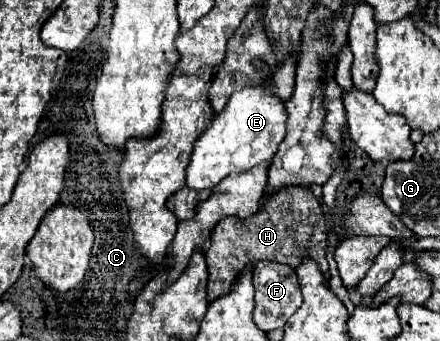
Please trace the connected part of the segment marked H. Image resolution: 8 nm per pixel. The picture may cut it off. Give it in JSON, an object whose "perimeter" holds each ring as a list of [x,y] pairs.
{"perimeter":[[[286,186],[280,188],[274,196],[266,196],[262,208],[246,218],[224,218],[214,228],[214,234],[210,238],[210,248],[206,252],[208,262],[208,302],[214,298],[220,298],[228,294],[234,280],[246,270],[246,266],[252,266],[260,260],[270,262],[284,262],[290,266],[300,264],[302,256],[308,256],[316,260],[326,280],[330,280],[328,274],[328,262],[326,262],[326,218],[324,212],[312,194],[310,188],[302,186]]]}

